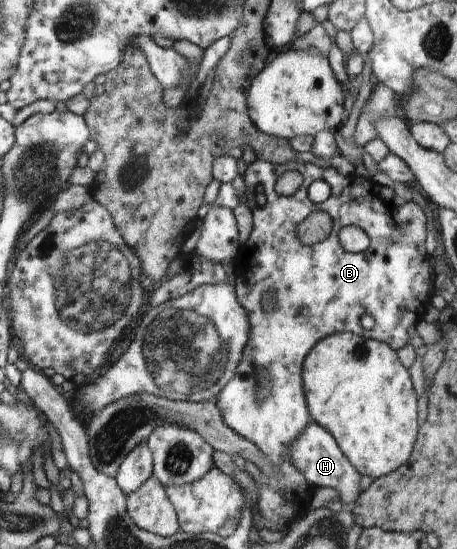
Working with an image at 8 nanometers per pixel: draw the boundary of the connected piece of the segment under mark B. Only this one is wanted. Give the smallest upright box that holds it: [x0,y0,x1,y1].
[215,159,434,520]

